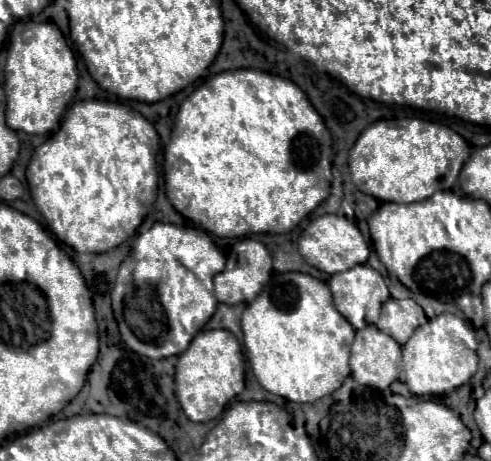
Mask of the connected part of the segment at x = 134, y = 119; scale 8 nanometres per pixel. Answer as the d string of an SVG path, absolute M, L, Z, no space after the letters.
M99 99L75 102L64 115L61 130L35 150L27 166L33 202L58 241L77 252L107 252L137 233L147 206L153 204L158 183L155 168L158 151L155 127L130 107Z

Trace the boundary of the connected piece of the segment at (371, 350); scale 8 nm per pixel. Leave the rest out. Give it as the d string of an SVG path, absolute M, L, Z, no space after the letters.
M367 326L357 330L355 342L351 346L351 374L353 378L369 388L385 390L393 380L397 380L401 362L401 346L377 326Z

